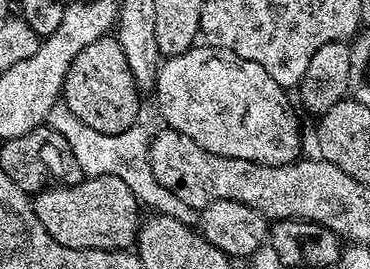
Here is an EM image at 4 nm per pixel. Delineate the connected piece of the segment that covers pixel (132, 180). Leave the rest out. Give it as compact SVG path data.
M58 103L51 107L47 124L50 129L59 131L63 139L67 139L67 147L71 155L75 155L75 160L79 162L82 174L85 177L98 177L99 175L115 175L115 179L123 179L127 187L141 202L146 210L153 213L166 213L175 219L179 219L185 225L196 226L199 221L198 210L192 209L179 195L167 191L159 179L155 179L155 171L151 171L149 162L149 142L151 133L144 129L141 123L132 125L127 131L116 133L115 135L103 135L103 131L95 131L95 127L87 127L64 103Z

